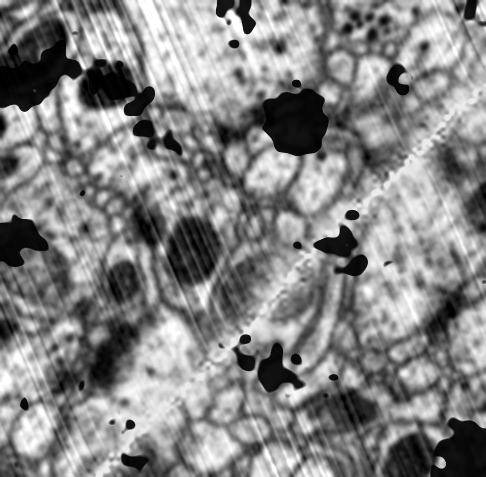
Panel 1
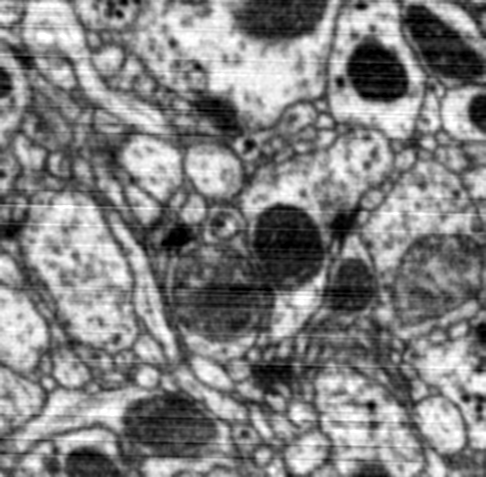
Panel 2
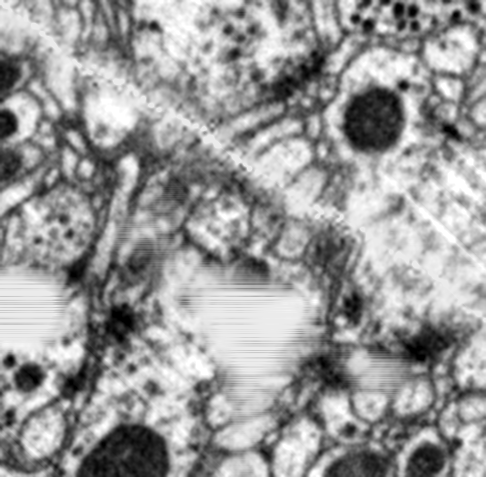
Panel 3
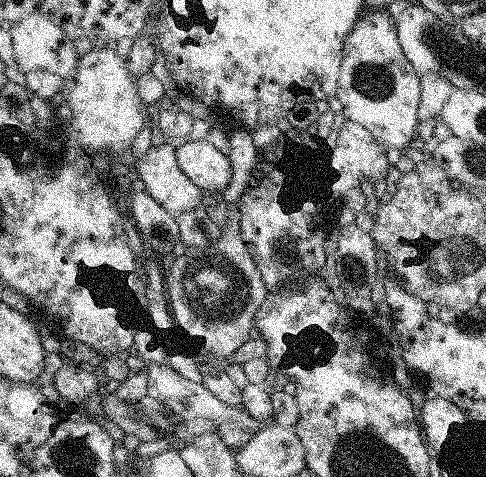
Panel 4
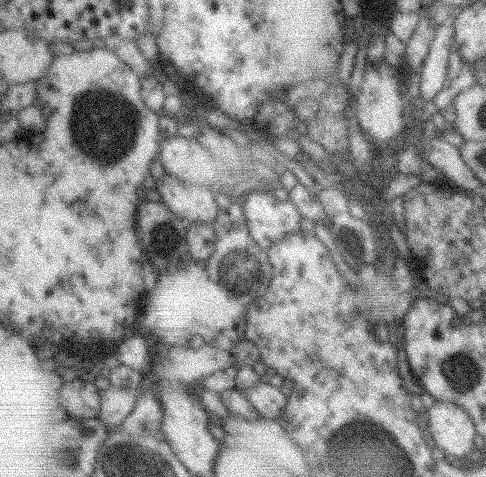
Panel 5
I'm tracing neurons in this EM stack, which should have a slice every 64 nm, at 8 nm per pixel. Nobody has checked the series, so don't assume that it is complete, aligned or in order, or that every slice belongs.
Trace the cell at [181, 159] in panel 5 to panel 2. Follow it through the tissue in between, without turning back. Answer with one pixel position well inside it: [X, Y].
[216, 171]

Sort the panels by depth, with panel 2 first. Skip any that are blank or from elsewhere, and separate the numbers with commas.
2, 1, 4, 3, 5

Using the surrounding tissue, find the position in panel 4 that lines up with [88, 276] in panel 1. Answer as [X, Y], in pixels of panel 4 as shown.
[391, 271]

